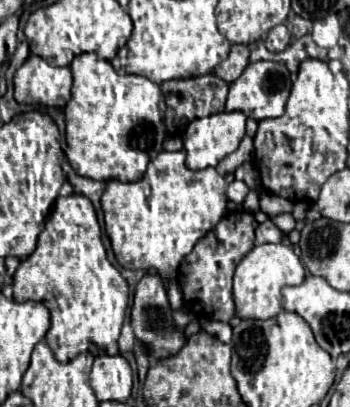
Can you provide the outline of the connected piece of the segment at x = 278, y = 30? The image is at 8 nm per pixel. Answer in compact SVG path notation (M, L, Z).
M284 24L272 28L272 30L268 32L264 44L266 44L266 48L272 50L272 52L282 52L282 50L290 44L290 32L288 32L288 28L286 28Z

